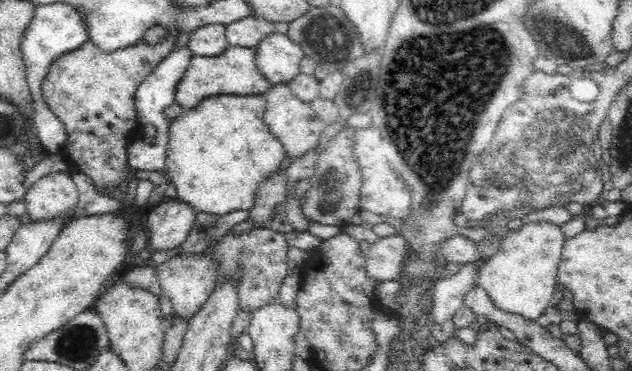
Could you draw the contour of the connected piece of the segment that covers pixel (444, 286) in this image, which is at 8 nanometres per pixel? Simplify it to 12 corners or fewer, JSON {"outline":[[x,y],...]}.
{"outline":[[480,263],[434,283],[431,324],[443,324],[479,284]]}

